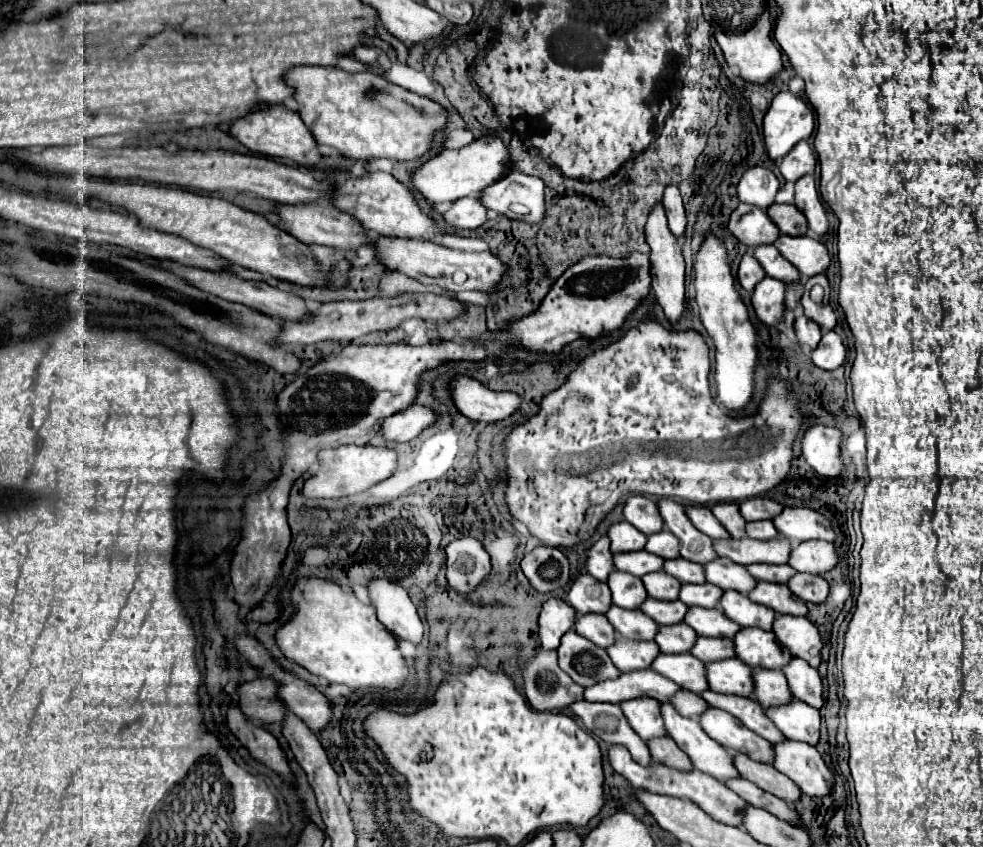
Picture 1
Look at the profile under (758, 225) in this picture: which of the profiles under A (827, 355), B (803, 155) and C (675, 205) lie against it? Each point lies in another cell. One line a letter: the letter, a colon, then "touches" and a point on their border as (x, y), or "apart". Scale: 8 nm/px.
A: apart
B: apart
C: apart

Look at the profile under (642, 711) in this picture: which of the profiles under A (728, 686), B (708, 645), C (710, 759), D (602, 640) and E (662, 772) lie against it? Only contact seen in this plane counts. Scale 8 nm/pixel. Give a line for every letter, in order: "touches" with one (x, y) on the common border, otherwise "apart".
A: apart
B: apart
C: touches (662, 719)
D: apart
E: apart

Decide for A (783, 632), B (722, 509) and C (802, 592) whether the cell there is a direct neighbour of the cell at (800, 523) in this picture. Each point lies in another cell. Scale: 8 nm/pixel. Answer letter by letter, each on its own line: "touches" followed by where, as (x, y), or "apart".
A: apart
B: apart
C: apart

